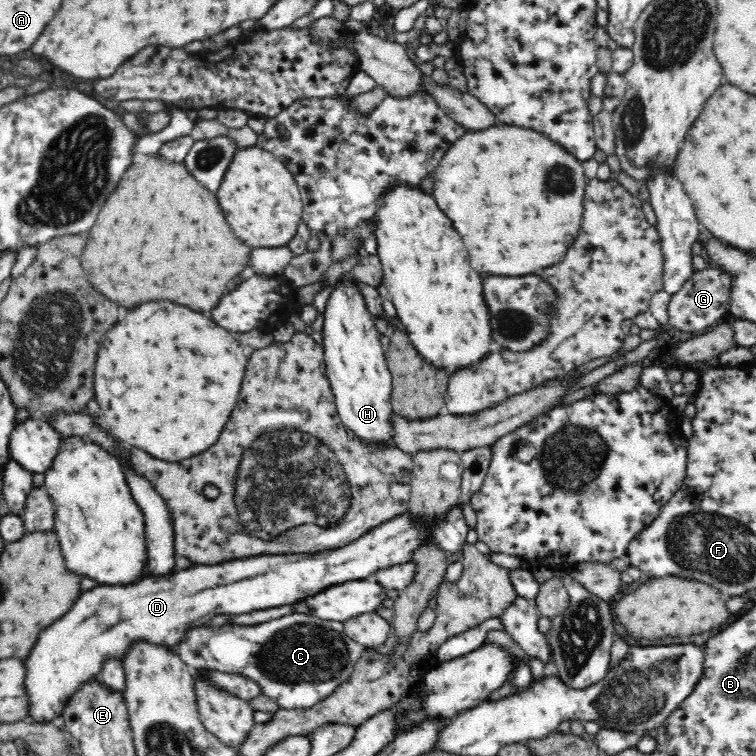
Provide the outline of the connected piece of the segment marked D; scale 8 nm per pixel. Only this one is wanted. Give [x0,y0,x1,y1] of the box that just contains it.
[25,505,468,723]

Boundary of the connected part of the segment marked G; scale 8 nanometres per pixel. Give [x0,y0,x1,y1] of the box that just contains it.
[665,265,730,337]

